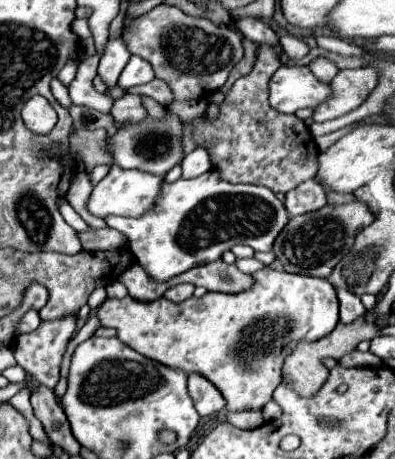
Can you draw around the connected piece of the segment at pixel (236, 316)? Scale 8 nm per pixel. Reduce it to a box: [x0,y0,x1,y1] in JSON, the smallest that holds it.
[97,267,339,411]

